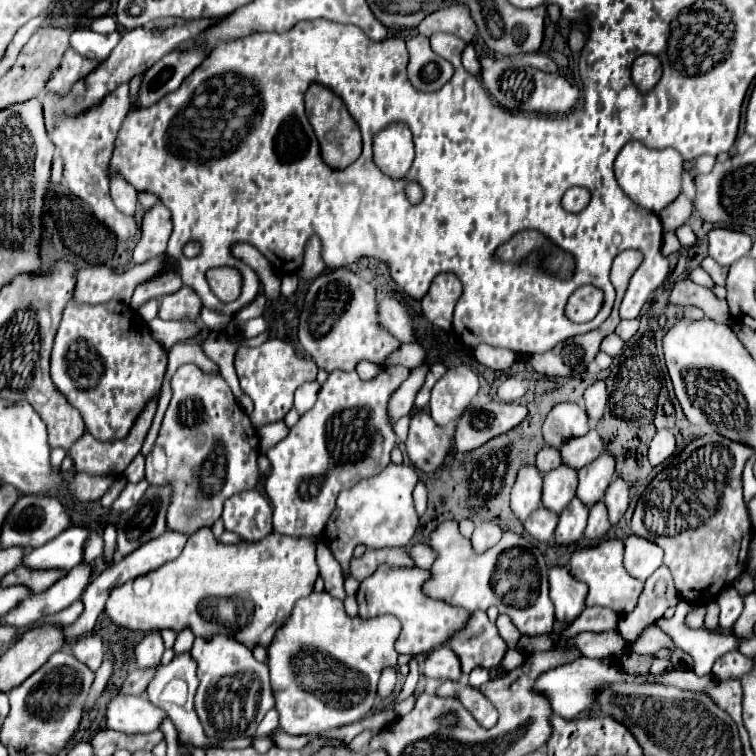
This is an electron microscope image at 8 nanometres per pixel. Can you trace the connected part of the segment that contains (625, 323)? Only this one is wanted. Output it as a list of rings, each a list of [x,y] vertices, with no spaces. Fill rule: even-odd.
[[[634,318],[634,320],[620,320],[620,324],[618,324],[618,328],[616,328],[616,334],[624,340],[624,342],[628,342],[634,334],[636,334],[636,330],[638,330],[638,320]]]

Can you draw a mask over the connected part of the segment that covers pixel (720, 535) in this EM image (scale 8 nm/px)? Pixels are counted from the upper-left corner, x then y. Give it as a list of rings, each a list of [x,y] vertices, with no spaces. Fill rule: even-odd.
[[[720,434],[692,440],[676,456],[680,458],[680,472],[672,470],[672,466],[668,466],[668,470],[658,472],[636,504],[632,516],[632,532],[636,536],[652,540],[664,550],[664,564],[672,572],[676,590],[690,604],[698,604],[700,600],[704,600],[704,596],[712,594],[712,586],[716,600],[718,592],[722,592],[740,574],[746,572],[748,546],[752,542],[754,530],[742,496],[742,468],[752,456],[752,452],[754,450],[750,450],[750,446],[742,446],[742,442],[730,442]]]

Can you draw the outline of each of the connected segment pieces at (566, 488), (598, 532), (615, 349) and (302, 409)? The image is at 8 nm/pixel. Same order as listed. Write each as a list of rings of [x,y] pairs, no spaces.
[[[560,464],[558,468],[550,470],[544,476],[542,504],[560,514],[564,506],[574,498],[576,486],[578,486],[578,472],[574,472],[566,464]]]
[[[602,500],[602,502],[596,502],[596,504],[590,508],[588,526],[586,526],[584,536],[590,538],[590,540],[596,540],[596,538],[604,536],[608,530],[610,530],[610,520],[608,520],[608,514],[606,514],[606,504],[604,504],[604,500]]]
[[[610,334],[610,336],[606,336],[604,340],[602,340],[602,344],[600,344],[600,350],[602,352],[606,352],[608,356],[616,356],[618,352],[620,352],[620,348],[624,346],[624,342],[616,336],[616,334]]]
[[[304,382],[304,386],[300,386],[296,390],[296,394],[294,394],[294,408],[298,410],[300,416],[306,414],[314,406],[318,390],[320,390],[318,382]]]

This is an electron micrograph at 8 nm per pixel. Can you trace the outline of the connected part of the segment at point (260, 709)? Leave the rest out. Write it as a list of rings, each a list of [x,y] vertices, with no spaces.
[[[214,634],[212,638],[198,636],[190,650],[198,662],[198,692],[196,692],[196,712],[208,736],[216,738],[240,738],[254,736],[256,726],[262,722],[264,714],[274,706],[268,666],[258,662],[246,644],[234,640],[226,634]]]

